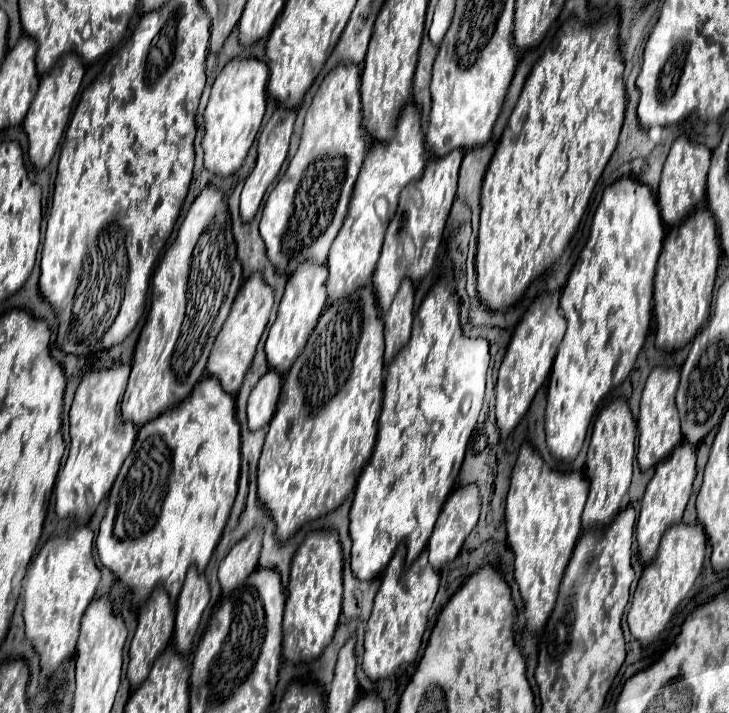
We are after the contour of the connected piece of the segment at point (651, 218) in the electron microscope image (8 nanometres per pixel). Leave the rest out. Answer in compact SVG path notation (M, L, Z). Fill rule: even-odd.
M621 177L605 189L603 199L593 215L589 239L569 273L561 297L561 307L567 319L567 333L561 341L559 353L551 369L545 413L547 447L555 459L573 461L577 457L601 399L609 393L611 387L621 385L633 369L651 321L653 277L663 237L665 225L661 221L657 201L647 185L643 185L635 177Z

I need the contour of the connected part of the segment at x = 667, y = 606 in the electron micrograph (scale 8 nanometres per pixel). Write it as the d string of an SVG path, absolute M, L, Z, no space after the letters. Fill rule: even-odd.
M677 523L665 531L655 559L643 569L643 575L637 583L637 589L627 613L627 625L633 639L641 643L651 643L665 629L677 605L685 599L697 575L701 573L703 559L705 559L705 533L699 523L695 525Z

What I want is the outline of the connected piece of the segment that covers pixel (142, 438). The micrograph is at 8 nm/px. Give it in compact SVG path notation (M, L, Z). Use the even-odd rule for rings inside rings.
M213 375L203 377L193 387L189 397L177 407L165 411L139 429L137 445L133 445L133 451L125 459L113 483L107 499L107 511L95 539L99 561L131 589L135 605L143 603L157 585L167 589L171 601L175 603L187 567L205 565L209 561L237 495L239 463L241 455L235 399L223 391L221 383Z

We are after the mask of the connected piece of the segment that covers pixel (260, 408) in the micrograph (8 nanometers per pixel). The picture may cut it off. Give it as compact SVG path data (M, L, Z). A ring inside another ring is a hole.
M269 369L253 387L247 401L247 425L251 431L257 431L271 421L279 391L281 391L281 375Z

